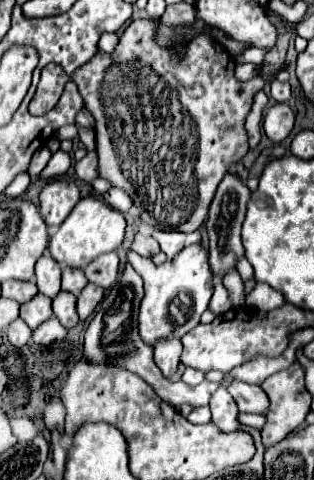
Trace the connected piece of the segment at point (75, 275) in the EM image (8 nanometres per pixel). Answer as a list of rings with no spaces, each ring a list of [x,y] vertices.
[[[66,267],[62,271],[62,289],[64,291],[70,291],[74,295],[78,295],[84,287],[86,287],[88,279],[84,275],[82,269],[74,269],[74,267]]]

